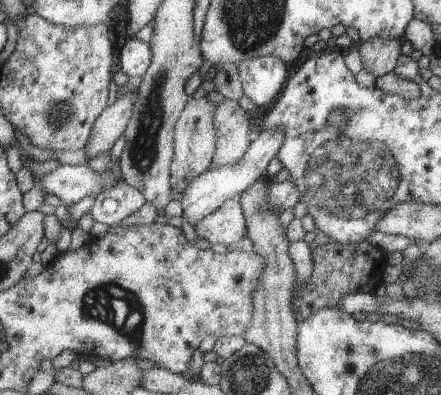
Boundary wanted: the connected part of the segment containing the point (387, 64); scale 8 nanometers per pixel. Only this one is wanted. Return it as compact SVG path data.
M369 39L361 42L356 49L360 53L362 69L371 73L376 78L397 69L400 41L395 39Z

